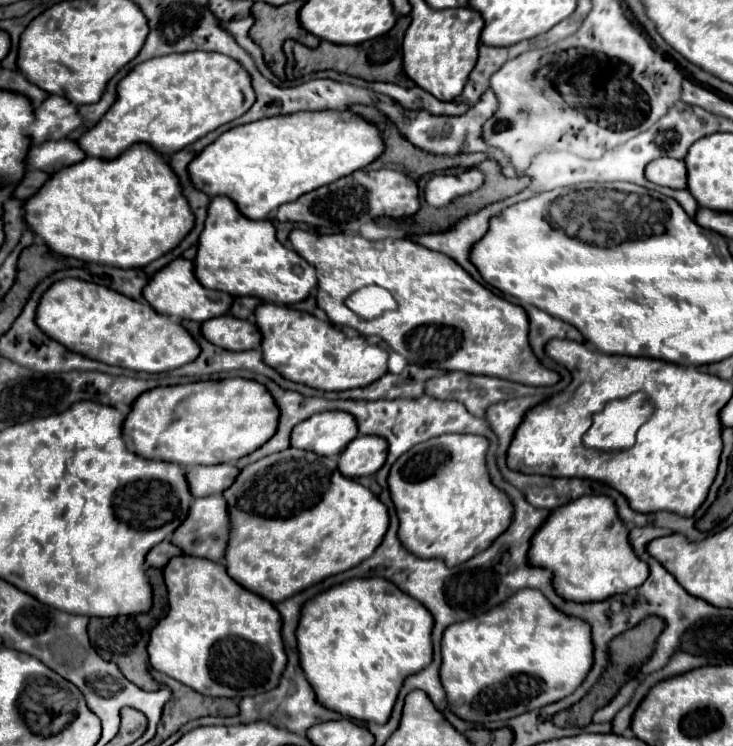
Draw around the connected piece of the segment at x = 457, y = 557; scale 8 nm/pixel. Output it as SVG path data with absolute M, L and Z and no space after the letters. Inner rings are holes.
M442 434L416 444L412 450L402 454L390 470L388 484L396 504L400 520L400 542L420 558L442 558L448 568L458 566L474 554L486 550L500 534L504 534L512 522L514 504L510 496L490 482L486 452L490 440L476 434Z

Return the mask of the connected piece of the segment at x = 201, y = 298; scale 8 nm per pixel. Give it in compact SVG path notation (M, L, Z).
M176 258L174 262L170 262L162 270L158 270L152 276L152 280L148 282L148 286L144 288L144 298L154 306L154 310L158 310L160 314L172 316L176 322L180 322L180 320L206 322L208 318L222 316L230 310L232 300L234 300L226 292L204 288L194 274L194 262L190 262L186 258Z

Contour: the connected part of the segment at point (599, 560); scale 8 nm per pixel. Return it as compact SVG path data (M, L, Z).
M584 496L576 502L570 502L564 506L564 510L556 510L550 514L546 524L536 532L528 558L534 566L552 568L554 572L554 588L560 596L576 602L598 602L604 598L610 598L614 594L624 594L632 588L638 588L648 578L650 570L648 564L642 562L628 540L628 528L618 516L618 508L612 498L608 496Z

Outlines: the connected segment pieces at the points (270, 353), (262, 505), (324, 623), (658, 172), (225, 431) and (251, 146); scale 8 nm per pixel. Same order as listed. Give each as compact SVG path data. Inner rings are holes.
M264 302L256 308L256 324L264 334L264 362L292 382L340 392L368 386L388 372L388 352L384 348L370 344L364 336L350 338L332 322L318 320L308 312Z
M288 448L270 454L240 472L240 478L222 492L230 510L230 544L226 550L226 570L244 588L278 604L304 588L322 582L328 576L346 572L372 554L390 524L388 508L360 482L346 478L336 464L336 458L314 452ZM332 560L334 564L324 564Z
M384 578L346 580L308 600L308 604L302 606L296 638L302 668L318 700L344 716L376 724L388 722L404 680L426 668L434 654L430 610Z
M660 158L646 166L646 178L654 184L668 186L668 188L686 188L686 164L684 160L676 158Z
M246 378L206 380L144 392L124 422L124 436L132 438L136 454L144 458L168 460L180 466L236 464L276 434L278 420L278 404L264 384Z
M352 110L296 112L224 132L200 158L192 160L190 176L198 190L210 196L230 196L240 212L252 220L262 220L278 206L372 164L382 152L380 130Z

